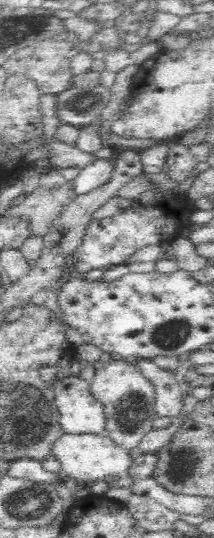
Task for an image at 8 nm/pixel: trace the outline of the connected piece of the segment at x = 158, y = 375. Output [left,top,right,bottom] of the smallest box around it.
[136,360,184,417]

